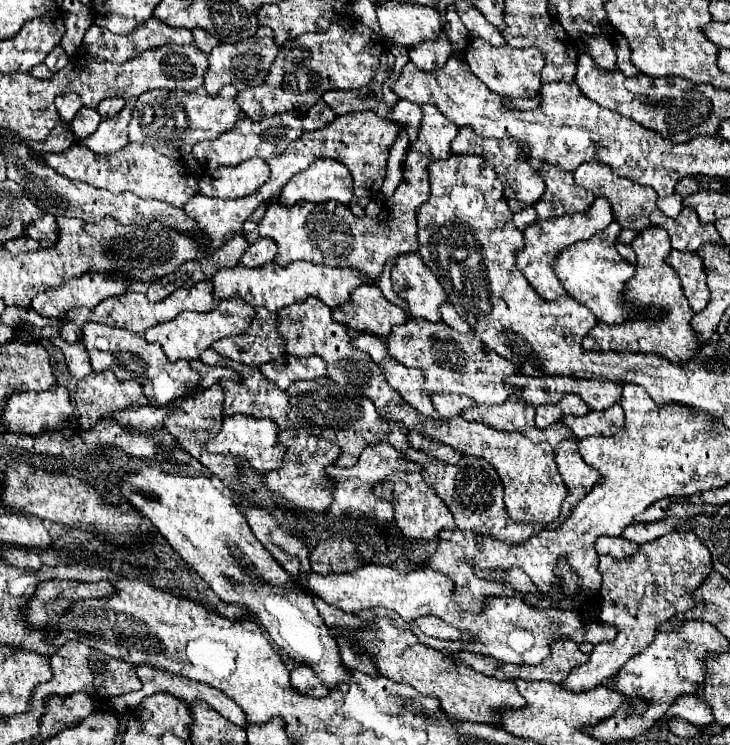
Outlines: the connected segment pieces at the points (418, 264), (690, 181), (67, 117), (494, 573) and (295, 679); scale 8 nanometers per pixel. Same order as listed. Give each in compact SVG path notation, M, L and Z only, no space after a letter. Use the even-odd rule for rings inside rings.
M408 254L396 258L396 266L392 268L392 284L394 284L394 292L404 300L408 300L414 318L424 318L428 322L440 320L440 306L448 300L448 296L440 286L440 282L436 280L436 276L432 274L432 270L428 270L426 264L420 260L420 254Z
M682 178L682 180L678 182L678 190L680 190L680 196L686 198L686 196L698 192L700 186L698 186L698 182L696 182L694 178Z
M68 94L58 98L58 114L62 122L72 122L72 118L76 116L76 112L82 108L82 102L76 94Z
M472 564L472 572L478 578L484 580L492 580L492 582L506 582L510 584L514 590L524 592L524 594L534 594L534 596L542 596L542 592L532 584L532 580L528 578L528 574L522 568L512 568L512 570L490 570L490 568L478 568L476 564Z
M298 666L292 670L292 686L298 692L304 692L306 696L326 696L328 686L316 676L316 672L310 666Z

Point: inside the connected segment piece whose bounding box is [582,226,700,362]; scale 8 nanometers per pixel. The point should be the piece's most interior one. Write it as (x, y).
(655, 284)

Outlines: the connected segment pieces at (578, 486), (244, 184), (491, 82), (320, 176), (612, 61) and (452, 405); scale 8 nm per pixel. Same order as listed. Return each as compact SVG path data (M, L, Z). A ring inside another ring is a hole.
M572 438L562 440L556 448L556 464L558 470L564 479L564 484L568 488L568 496L562 502L560 508L560 518L566 518L570 514L570 510L574 508L576 502L580 502L590 490L592 486L598 484L598 480L602 478L598 470L594 470L592 466L588 466L580 454L578 454L578 446Z
M246 160L232 168L216 168L200 180L200 192L212 198L232 200L254 194L270 178L270 168L264 160Z
M474 38L468 52L466 62L470 70L496 94L510 96L510 98L534 98L540 90L540 72L544 68L544 56L538 48L512 48L512 46L500 46L494 48L486 40Z
M320 158L312 162L306 170L294 174L290 182L282 188L280 204L292 206L300 200L306 202L328 202L336 200L350 204L354 196L352 176L344 164L332 158Z
M584 36L580 42L588 44L588 54L600 64L600 68L616 68L616 54L606 36Z
M434 392L432 394L432 404L440 412L442 418L454 418L460 416L460 412L468 406L474 404L472 398L462 396L462 394L448 394L448 392Z

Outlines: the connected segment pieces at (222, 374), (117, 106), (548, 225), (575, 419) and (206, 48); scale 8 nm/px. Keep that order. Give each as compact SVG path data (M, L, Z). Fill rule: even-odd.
M202 364L202 370L196 368L200 372L200 390L216 384L220 378L236 378L236 372L232 372L230 368L222 368L222 366L208 366Z
M106 98L106 100L102 100L100 104L98 104L98 114L102 116L102 118L112 118L112 116L116 116L122 108L124 108L124 100L122 98Z
M598 198L592 204L592 208L588 210L588 216L570 214L570 216L560 216L560 220L540 220L540 224L532 224L532 228L528 228L528 232L524 232L524 250L520 252L520 256L516 260L520 272L528 278L532 288L544 300L556 300L560 296L566 296L568 292L564 290L564 286L560 284L560 280L554 274L554 260L556 260L556 256L564 248L568 248L570 244L574 244L578 240L588 240L596 232L604 230L612 220L614 218L612 218L610 202L606 198Z
M614 404L602 412L588 412L586 416L566 416L562 422L578 440L594 434L608 436L616 428L624 426L624 412L620 404Z
M194 28L192 34L194 34L194 44L196 44L202 52L206 52L206 54L208 54L214 46L218 46L218 40L216 40L214 36L210 36L208 32L200 30L200 28Z

